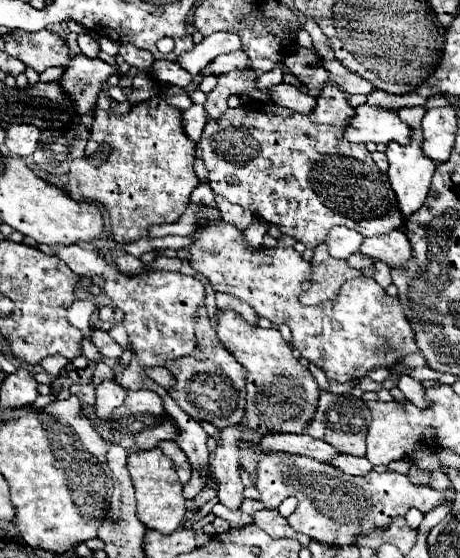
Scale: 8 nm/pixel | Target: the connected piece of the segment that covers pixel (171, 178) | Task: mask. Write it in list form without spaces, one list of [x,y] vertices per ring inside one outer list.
[[[101,93],[97,101],[97,113],[91,123],[91,139],[85,149],[85,157],[71,163],[69,169],[69,191],[75,201],[89,201],[103,205],[109,213],[111,237],[115,243],[131,243],[147,237],[151,225],[175,223],[189,205],[191,191],[199,185],[193,163],[195,163],[195,143],[185,135],[181,125],[181,111],[167,105],[161,97],[151,97],[135,105],[127,115],[109,113],[111,99]]]

